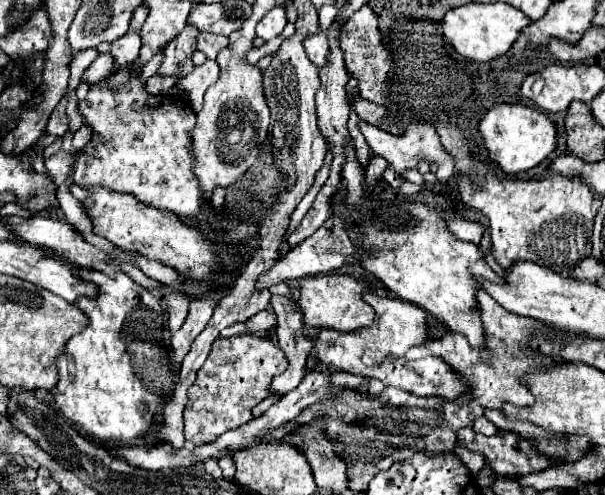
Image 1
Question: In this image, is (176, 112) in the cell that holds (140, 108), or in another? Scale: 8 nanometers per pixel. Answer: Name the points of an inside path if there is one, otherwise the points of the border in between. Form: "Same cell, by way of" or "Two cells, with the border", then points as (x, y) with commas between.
Same cell, by way of (158, 112)

